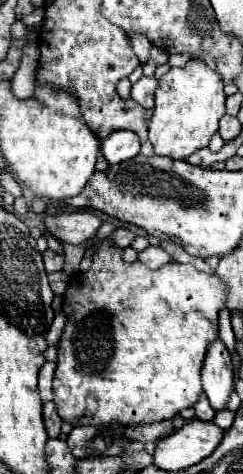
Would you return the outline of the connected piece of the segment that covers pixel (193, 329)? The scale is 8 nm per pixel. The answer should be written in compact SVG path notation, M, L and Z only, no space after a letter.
M98 239L90 245L94 249L92 257L92 267L86 273L76 273L70 279L70 285L64 293L64 307L62 311L68 317L68 323L64 327L64 333L58 341L58 367L56 367L56 377L54 377L54 403L58 407L58 413L64 421L70 421L72 425L108 425L108 423L122 423L122 425L138 425L138 423L152 423L152 421L162 421L162 419L172 419L176 417L182 409L194 407L194 403L202 395L202 383L200 383L200 371L204 365L206 349L208 345L218 339L218 313L226 305L226 285L216 273L204 273L198 271L192 265L184 263L174 263L170 261L168 265L160 269L148 269L140 261L126 263L122 259L122 247L114 245L110 239Z

